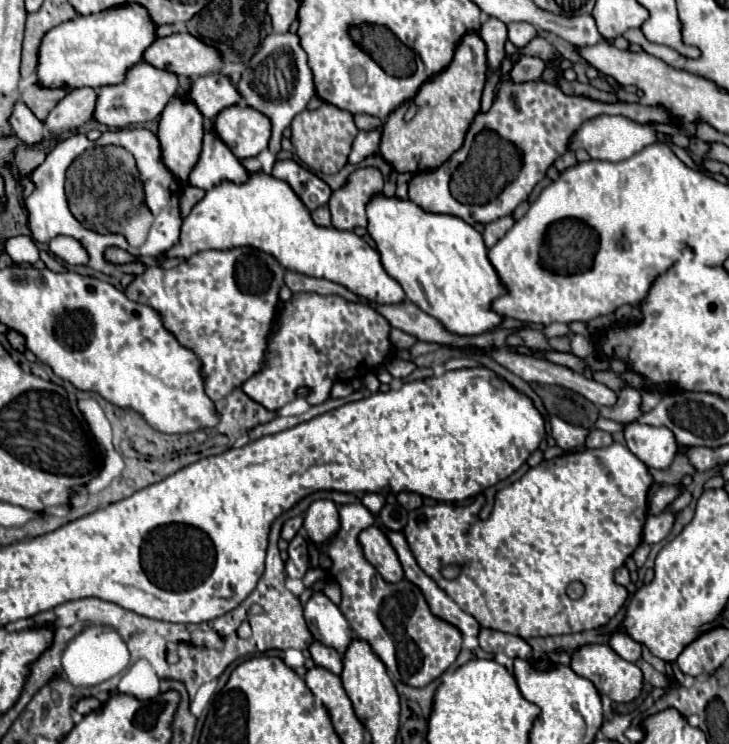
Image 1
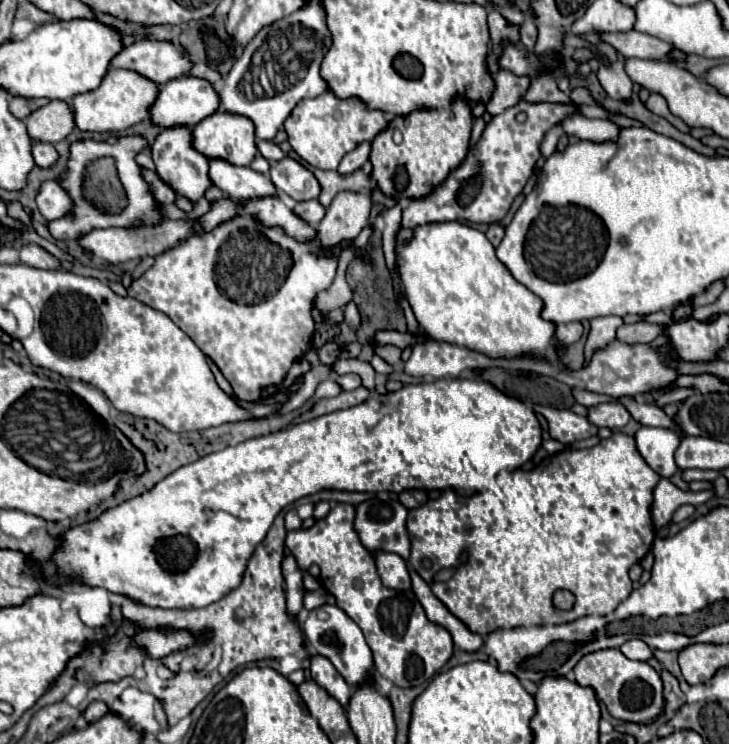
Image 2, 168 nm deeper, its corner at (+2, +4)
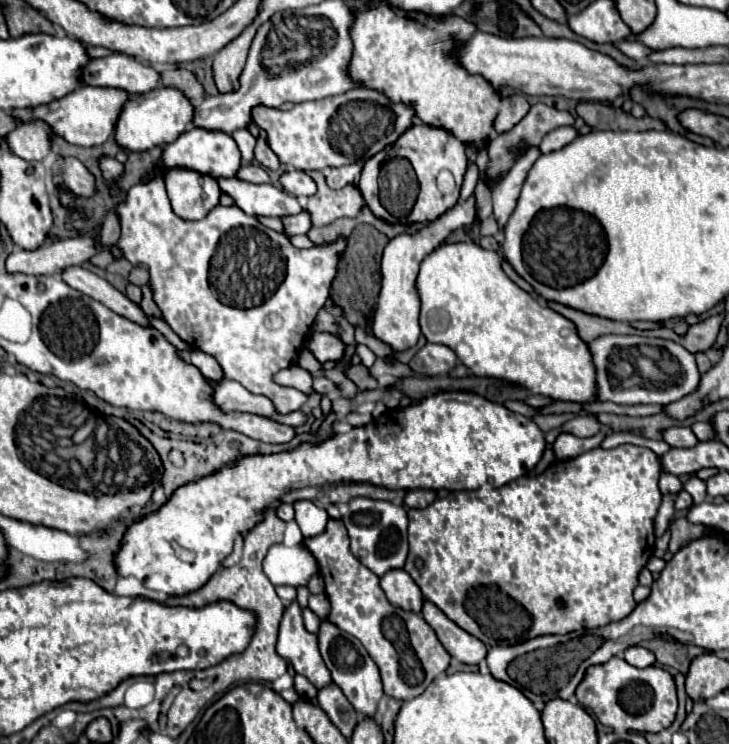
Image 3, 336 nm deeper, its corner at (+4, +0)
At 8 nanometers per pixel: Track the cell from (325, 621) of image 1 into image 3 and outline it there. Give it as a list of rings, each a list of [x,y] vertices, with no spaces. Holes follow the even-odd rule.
[[[322,620],[320,632],[318,632],[318,646],[320,646],[320,654],[322,654],[328,670],[332,672],[334,684],[340,686],[340,690],[350,700],[350,704],[356,708],[356,712],[360,712],[366,718],[374,718],[378,702],[380,702],[380,698],[382,698],[384,692],[382,692],[382,682],[380,682],[378,666],[368,656],[368,652],[358,642],[358,638],[348,636],[346,632],[338,630],[328,620]]]

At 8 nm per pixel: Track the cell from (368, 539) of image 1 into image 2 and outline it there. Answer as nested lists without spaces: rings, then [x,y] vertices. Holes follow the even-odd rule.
[[[376,552],[374,554],[378,576],[386,588],[394,590],[408,590],[410,588],[410,574],[406,560],[392,552]]]

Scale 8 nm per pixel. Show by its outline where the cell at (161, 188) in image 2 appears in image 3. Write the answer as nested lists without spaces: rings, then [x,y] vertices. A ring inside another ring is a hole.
[[[160,176],[152,182],[132,186],[116,210],[122,222],[122,236],[116,246],[128,262],[148,266],[154,302],[170,328],[184,342],[214,356],[224,370],[224,378],[240,382],[254,394],[268,396],[282,414],[298,410],[308,396],[295,388],[278,386],[272,378],[278,370],[292,366],[304,348],[312,322],[330,294],[330,284],[346,240],[340,238],[332,244],[298,250],[284,234],[266,228],[254,216],[238,210],[238,206],[216,206],[200,222],[182,220],[172,212]]]

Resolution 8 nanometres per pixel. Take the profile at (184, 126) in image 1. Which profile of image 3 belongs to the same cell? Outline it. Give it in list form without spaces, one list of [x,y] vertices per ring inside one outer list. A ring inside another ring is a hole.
[[[168,170],[164,174],[172,210],[184,220],[202,220],[218,206],[222,190],[210,176],[192,170]]]

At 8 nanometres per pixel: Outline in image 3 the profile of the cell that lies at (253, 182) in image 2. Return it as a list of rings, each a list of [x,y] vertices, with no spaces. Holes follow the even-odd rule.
[[[236,176],[234,178],[220,178],[218,180],[222,192],[230,194],[236,200],[236,206],[240,206],[250,216],[290,216],[302,212],[302,206],[298,204],[296,196],[286,194],[284,190],[272,186],[272,184],[250,184],[242,182]]]

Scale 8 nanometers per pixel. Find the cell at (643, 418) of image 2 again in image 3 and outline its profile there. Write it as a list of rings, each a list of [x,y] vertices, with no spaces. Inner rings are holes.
[[[674,426],[664,432],[664,440],[672,448],[694,448],[698,444],[698,438],[688,426]]]

